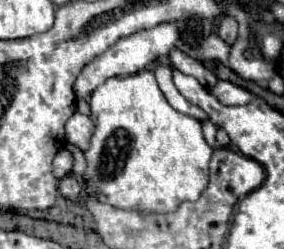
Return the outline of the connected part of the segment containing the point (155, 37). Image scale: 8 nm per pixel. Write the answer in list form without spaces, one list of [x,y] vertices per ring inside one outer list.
[[[171,21],[171,23],[161,23],[157,27],[151,29],[143,29],[137,31],[129,37],[119,39],[113,47],[109,47],[103,55],[95,57],[91,63],[87,63],[77,81],[75,81],[75,95],[77,99],[87,99],[95,87],[99,87],[101,83],[105,83],[105,79],[109,77],[125,77],[125,75],[133,75],[137,71],[143,71],[149,63],[153,63],[157,57],[169,55],[169,51],[175,47],[175,41],[181,37],[181,29],[179,29],[179,21]]]

